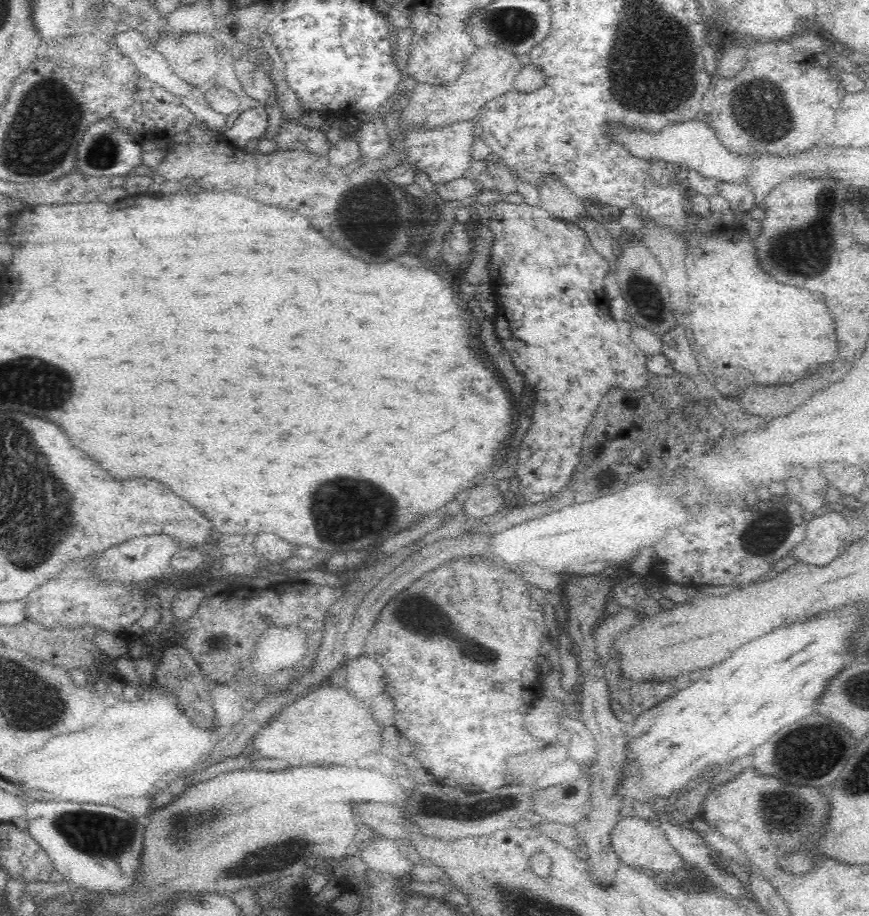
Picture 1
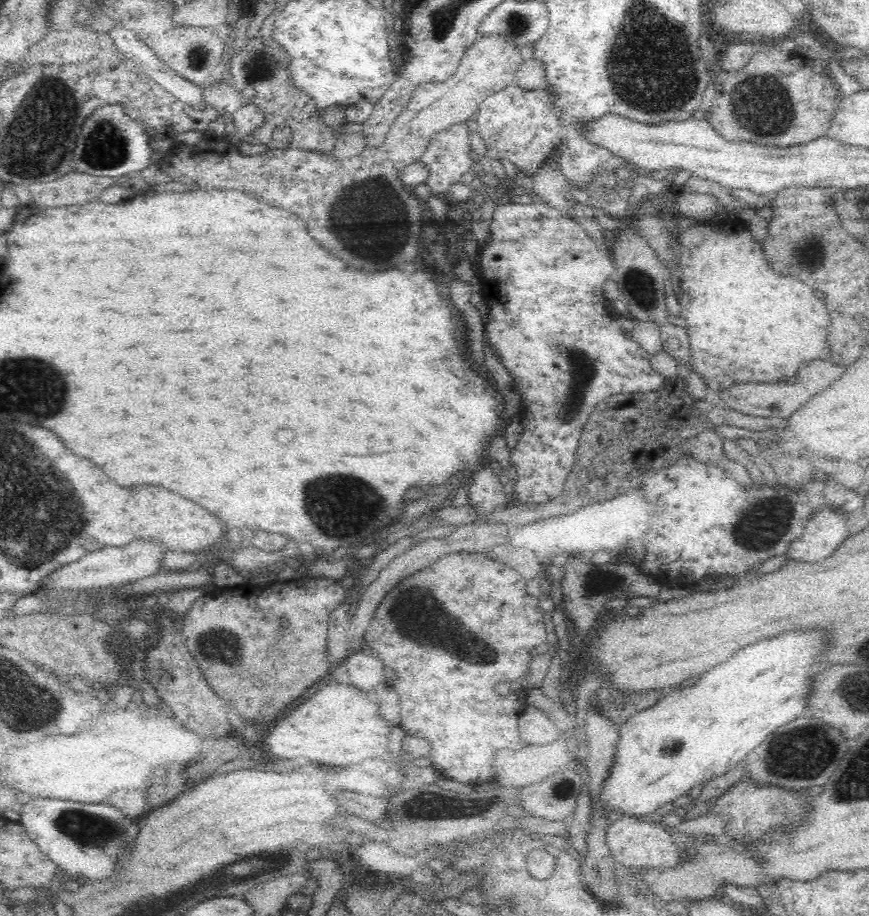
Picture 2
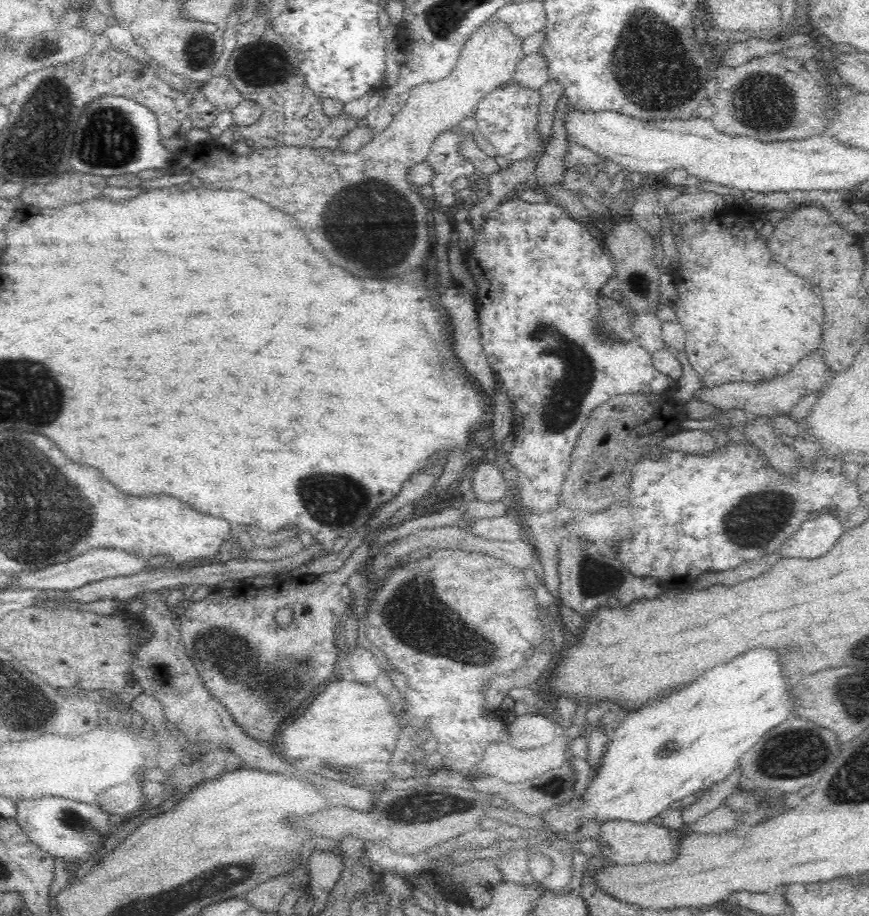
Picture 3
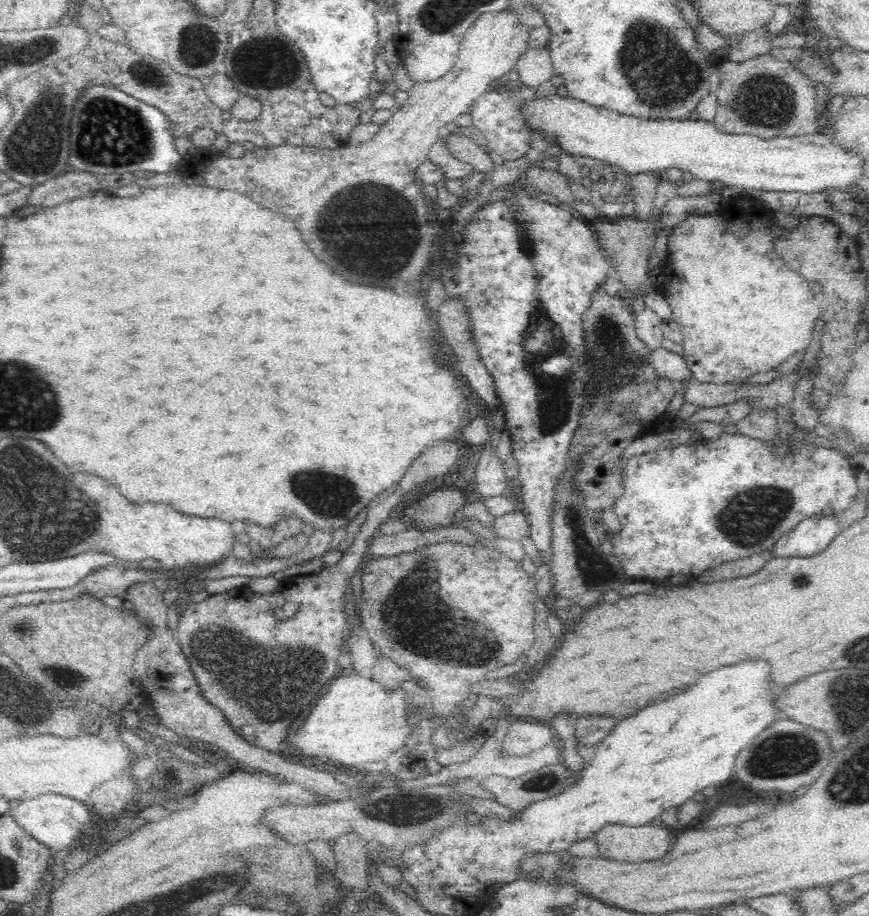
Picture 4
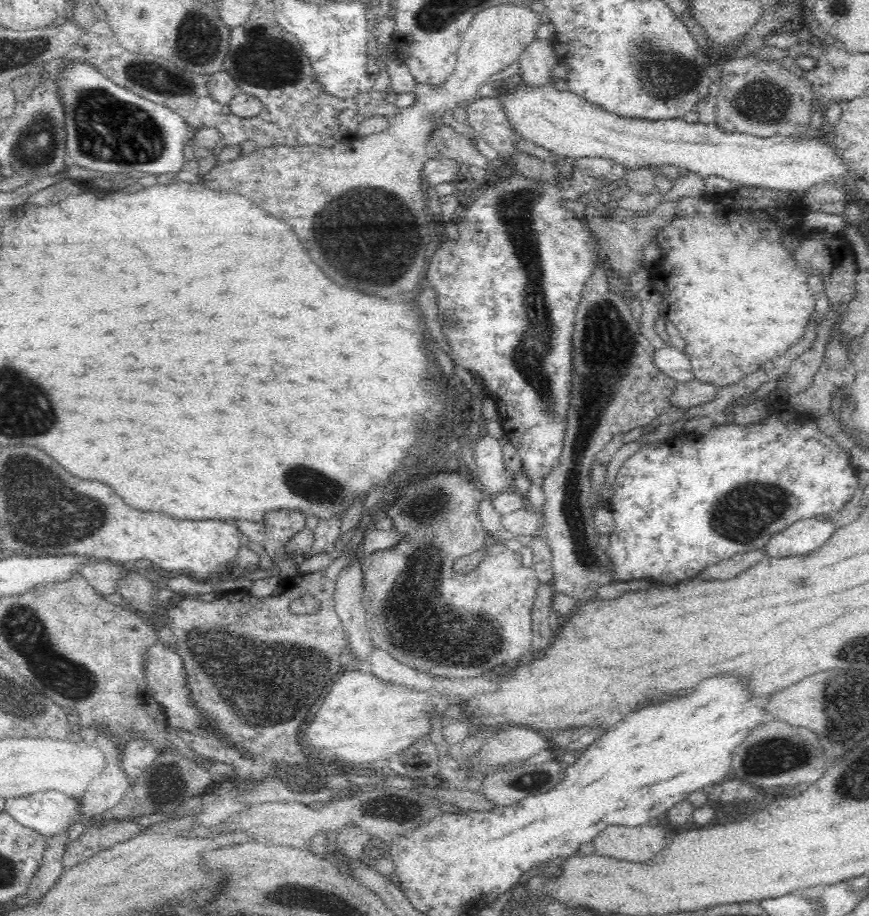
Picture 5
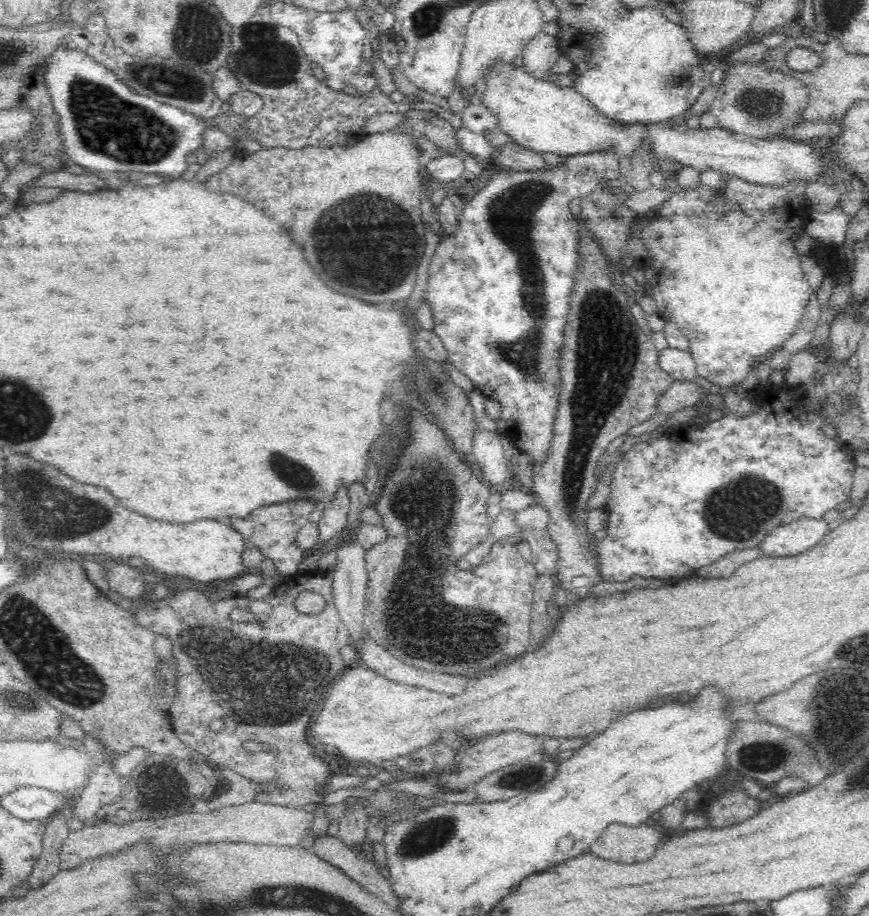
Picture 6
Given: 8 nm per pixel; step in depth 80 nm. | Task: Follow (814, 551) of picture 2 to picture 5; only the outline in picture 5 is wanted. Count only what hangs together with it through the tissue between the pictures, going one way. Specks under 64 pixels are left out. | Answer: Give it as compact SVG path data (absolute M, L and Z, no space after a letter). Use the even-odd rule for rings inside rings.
M803 518L786 527L782 532L773 534L764 551L767 556L778 558L808 554L824 546L836 529L830 519Z

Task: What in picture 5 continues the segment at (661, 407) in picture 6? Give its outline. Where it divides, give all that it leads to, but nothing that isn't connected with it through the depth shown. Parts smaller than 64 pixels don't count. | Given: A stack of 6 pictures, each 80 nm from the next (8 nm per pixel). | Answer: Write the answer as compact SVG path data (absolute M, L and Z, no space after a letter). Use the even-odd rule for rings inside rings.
M697 379L677 383L672 396L670 396L670 405L677 408L692 408L692 406L704 406L712 402L718 396L718 387L716 385L698 381Z

